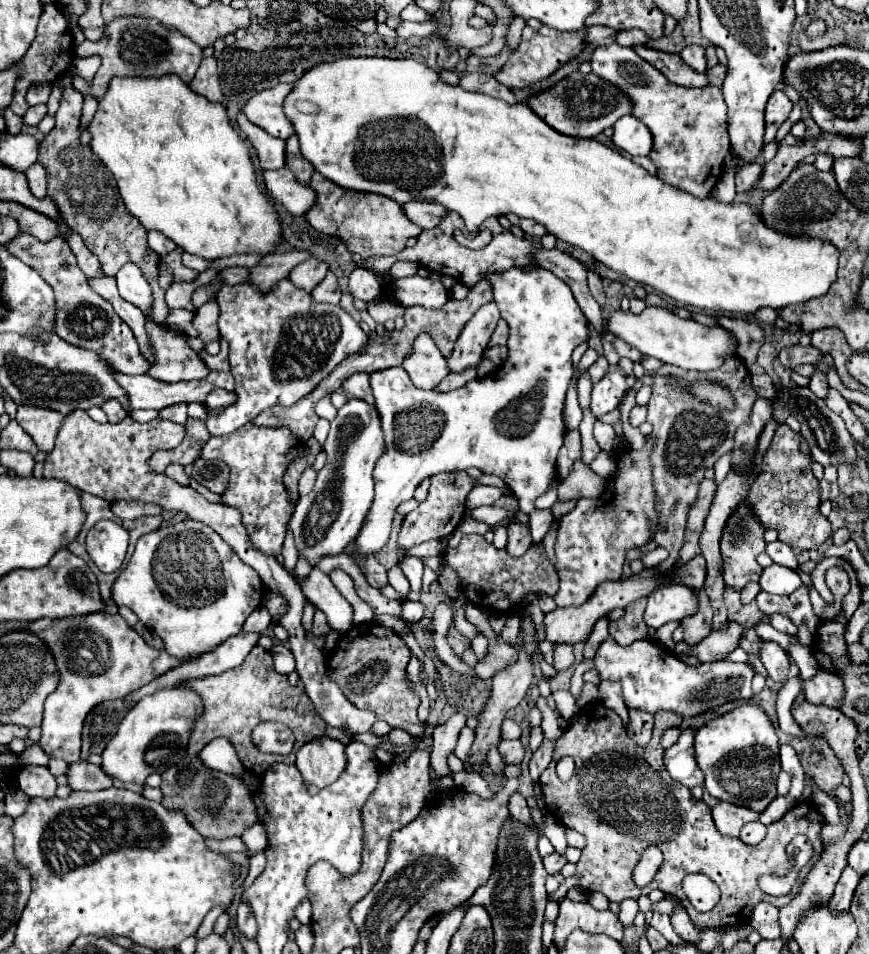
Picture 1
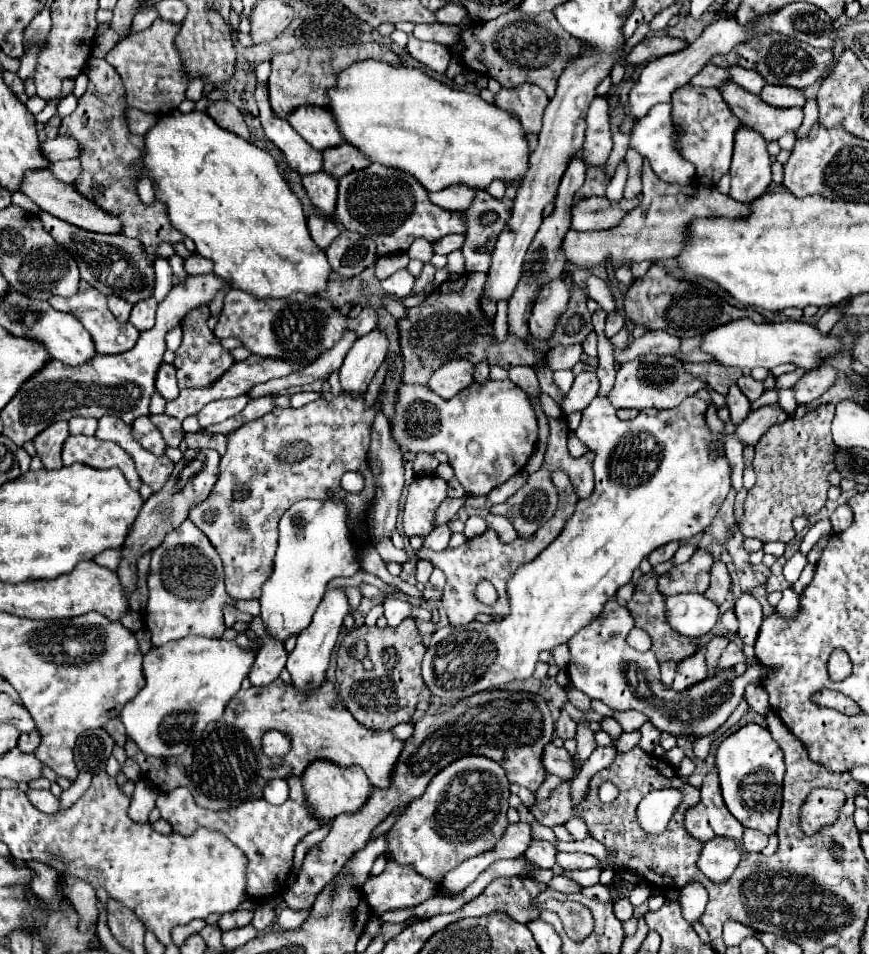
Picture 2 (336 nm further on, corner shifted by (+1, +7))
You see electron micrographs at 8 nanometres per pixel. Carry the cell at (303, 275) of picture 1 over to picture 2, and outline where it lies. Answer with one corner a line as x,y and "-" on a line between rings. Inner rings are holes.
313,213
307,217
307,225
309,225
309,231
311,231
311,237
313,241
321,247
321,249
327,249
329,243
339,235
339,229
335,225
333,219
325,217
323,213

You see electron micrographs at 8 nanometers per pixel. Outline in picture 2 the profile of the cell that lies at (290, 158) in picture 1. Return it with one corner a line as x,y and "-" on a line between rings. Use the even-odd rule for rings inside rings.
349,143
323,151
323,171
333,175
335,179
343,177
345,173
359,171
365,165
371,165
371,161
363,157
359,149
353,149
353,145

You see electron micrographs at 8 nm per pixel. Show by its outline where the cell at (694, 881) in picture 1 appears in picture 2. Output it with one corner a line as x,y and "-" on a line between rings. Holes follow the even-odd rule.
715,837
709,843
703,845
701,857
697,861
697,867
713,881
721,883
731,877
739,863
741,855
737,851
737,845
731,839

